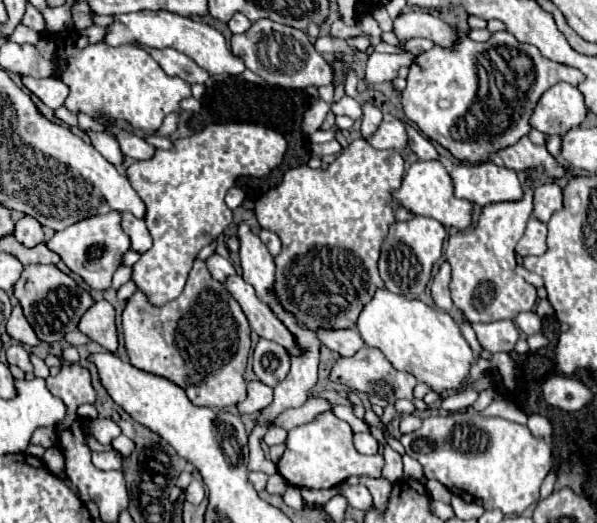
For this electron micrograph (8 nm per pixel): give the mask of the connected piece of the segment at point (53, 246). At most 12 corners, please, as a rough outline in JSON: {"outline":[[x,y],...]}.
{"outline":[[120,212],[55,232],[47,248],[89,288],[109,290],[131,242]]}

